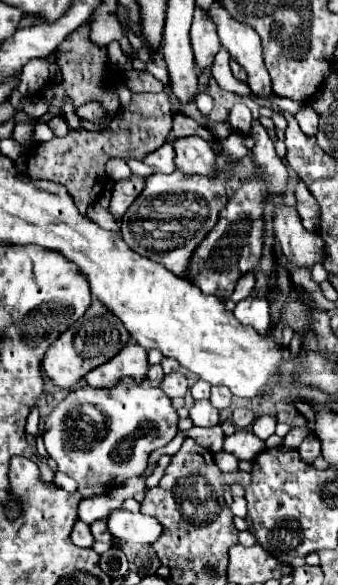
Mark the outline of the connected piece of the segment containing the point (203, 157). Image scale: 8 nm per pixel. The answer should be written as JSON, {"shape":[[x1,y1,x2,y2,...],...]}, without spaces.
{"shape":[[190,136,190,138,178,138,174,142,176,152,176,168,184,174,200,174,200,176,212,176,216,168,216,152,210,146,210,142]]}

